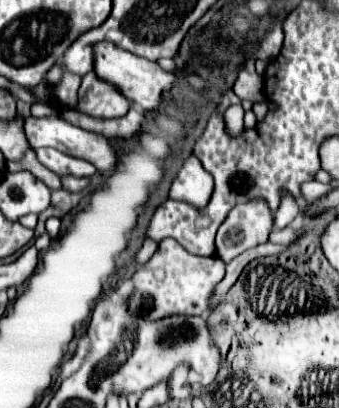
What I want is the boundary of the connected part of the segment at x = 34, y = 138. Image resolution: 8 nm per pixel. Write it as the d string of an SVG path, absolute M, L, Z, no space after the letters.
M58 115L28 117L28 119L26 119L26 137L28 137L32 149L38 149L38 147L60 149L60 151L66 153L66 155L72 155L72 157L80 157L80 159L90 161L98 171L110 171L110 169L114 167L114 163L116 163L114 149L112 149L112 145L108 143L106 137L102 137L100 133L92 133L92 131L82 129L82 127L76 127L76 125L68 123L66 119L62 119L62 117L58 117Z

